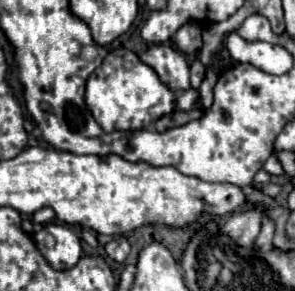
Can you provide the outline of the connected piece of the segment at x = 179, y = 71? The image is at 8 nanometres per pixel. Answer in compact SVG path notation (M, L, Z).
M152 45L140 53L140 59L156 71L168 89L178 93L190 89L190 67L178 49L170 45Z

